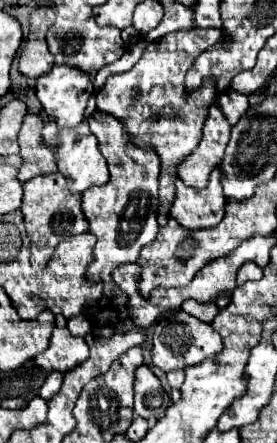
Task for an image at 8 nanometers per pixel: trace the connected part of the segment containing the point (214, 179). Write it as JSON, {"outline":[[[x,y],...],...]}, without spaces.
{"outline":[[[216,168],[204,190],[192,190],[176,180],[176,200],[170,208],[170,216],[186,230],[212,228],[222,220],[224,204],[226,198],[222,194],[220,168]]]}

